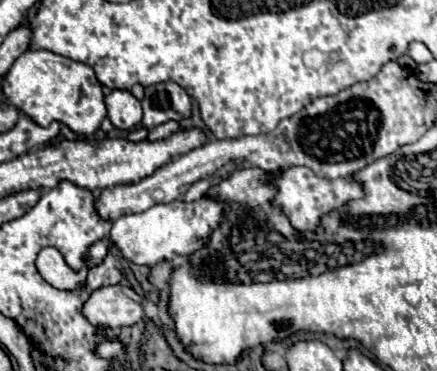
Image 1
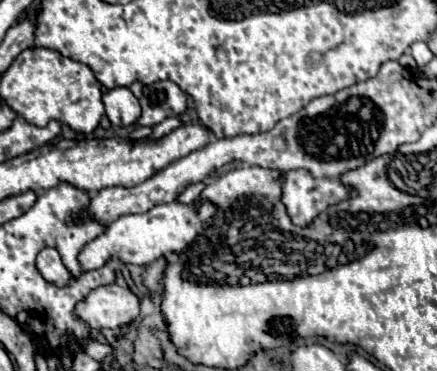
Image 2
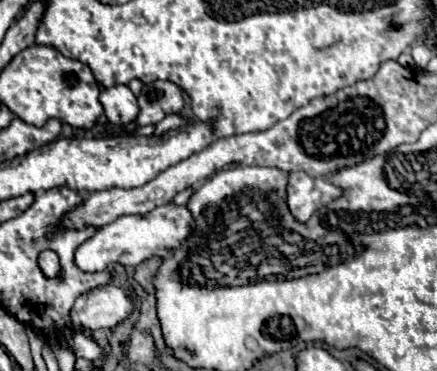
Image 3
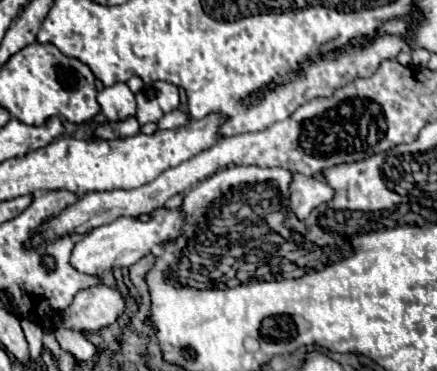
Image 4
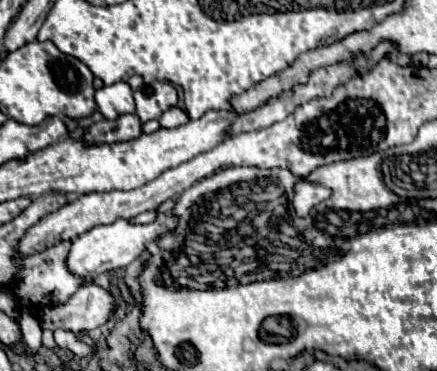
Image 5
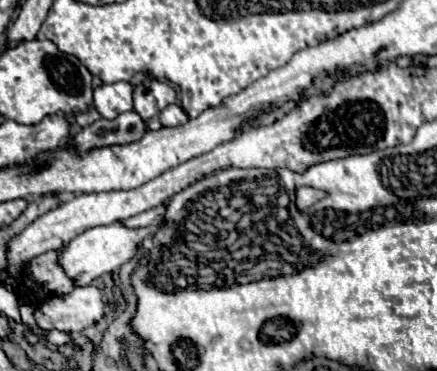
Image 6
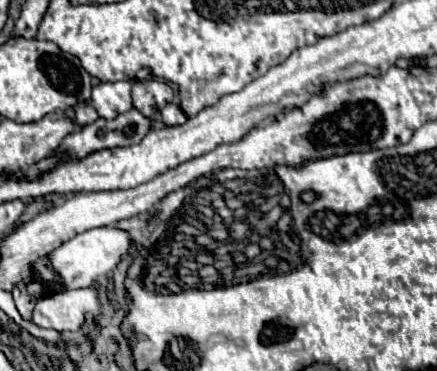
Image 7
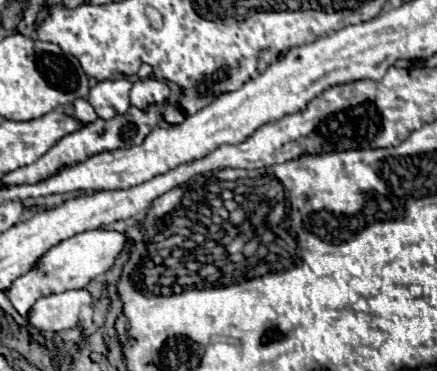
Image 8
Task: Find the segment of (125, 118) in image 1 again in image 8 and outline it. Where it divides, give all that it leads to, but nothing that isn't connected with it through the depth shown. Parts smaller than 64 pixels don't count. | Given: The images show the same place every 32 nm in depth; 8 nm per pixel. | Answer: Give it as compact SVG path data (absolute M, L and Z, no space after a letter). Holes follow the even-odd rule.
M126 78L120 80L102 80L88 92L88 102L102 120L112 120L118 114L124 114L130 108L128 92L132 84Z

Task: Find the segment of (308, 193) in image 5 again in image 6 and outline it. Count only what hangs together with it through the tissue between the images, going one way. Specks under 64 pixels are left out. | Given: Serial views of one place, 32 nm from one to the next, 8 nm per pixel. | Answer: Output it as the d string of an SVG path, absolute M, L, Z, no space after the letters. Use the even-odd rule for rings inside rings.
M298 188L298 192L296 192L296 204L298 204L300 210L306 210L306 208L310 208L312 204L316 204L324 196L326 194L322 190L316 190L316 188Z

